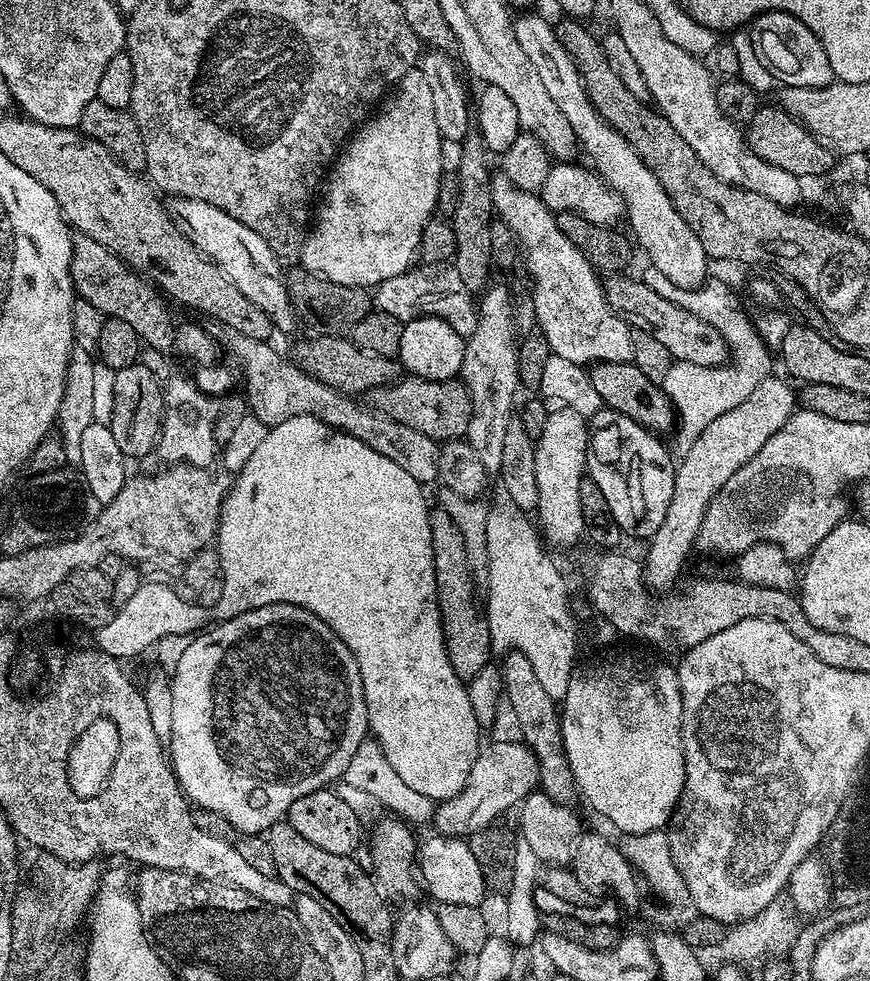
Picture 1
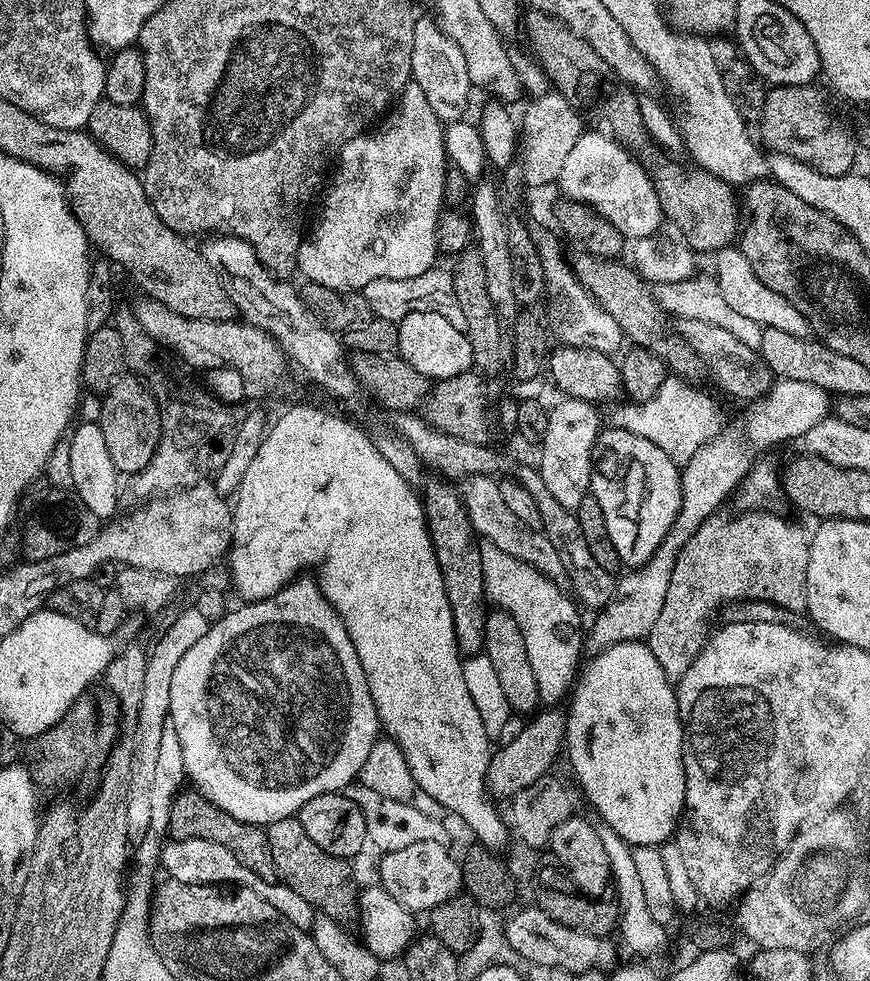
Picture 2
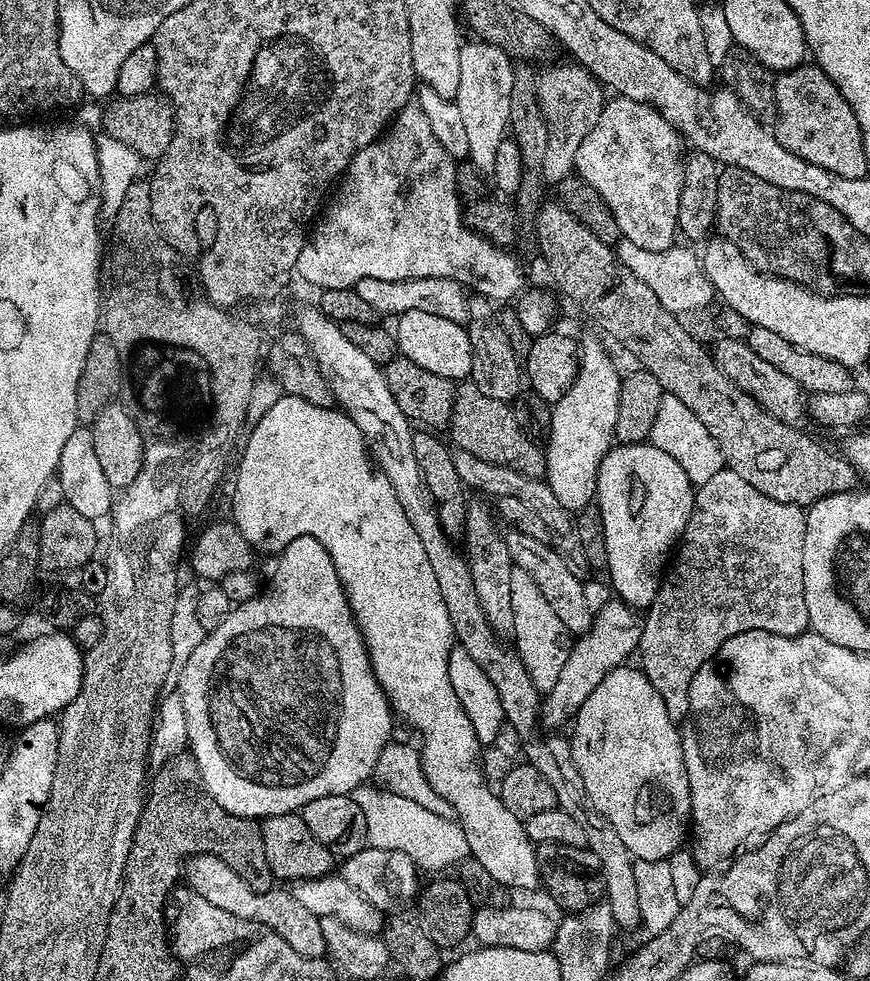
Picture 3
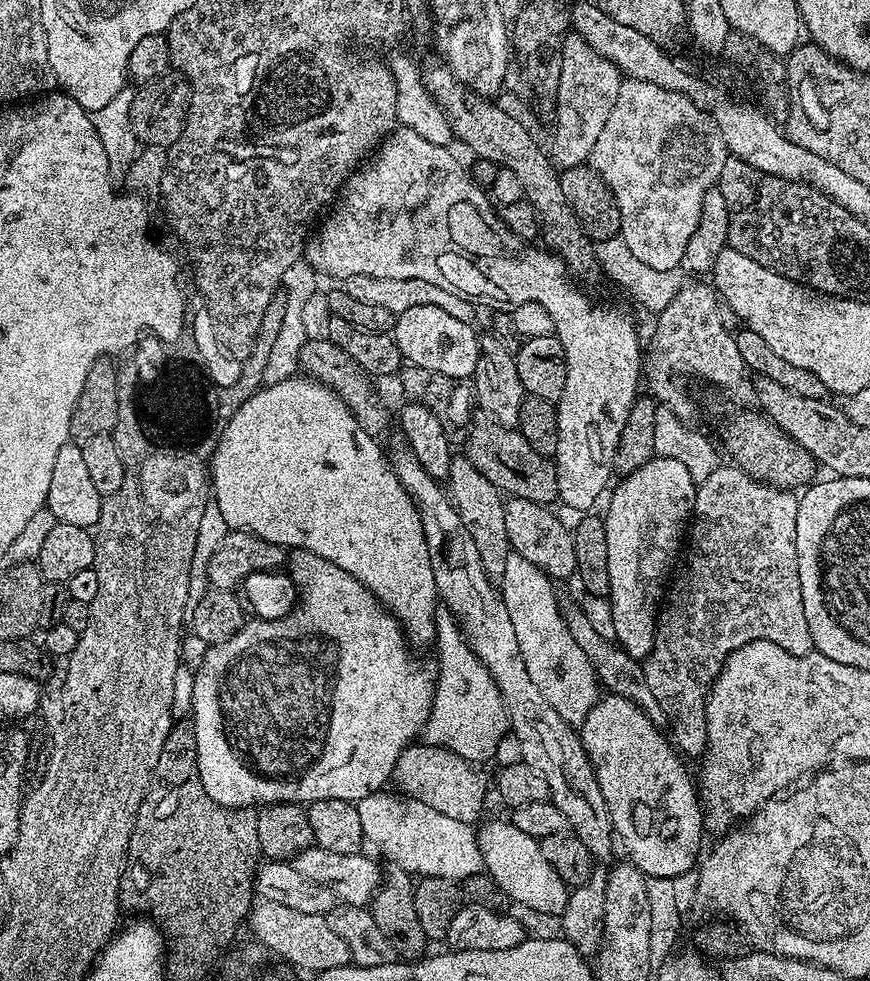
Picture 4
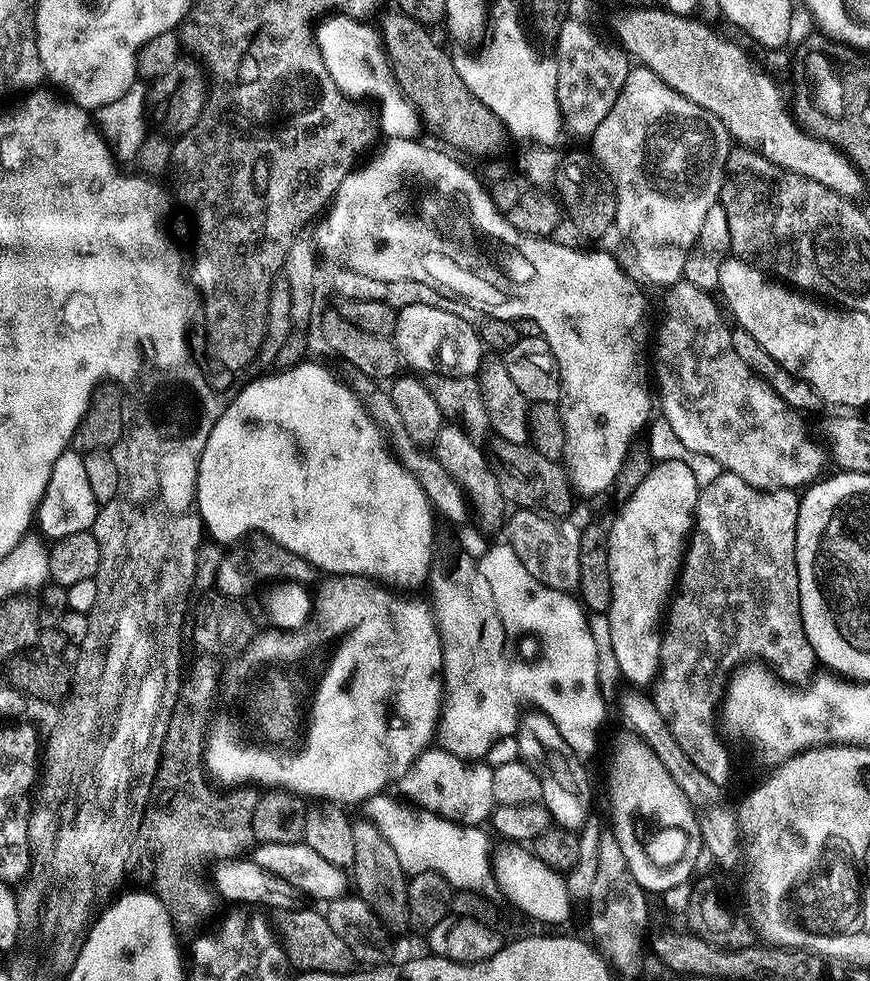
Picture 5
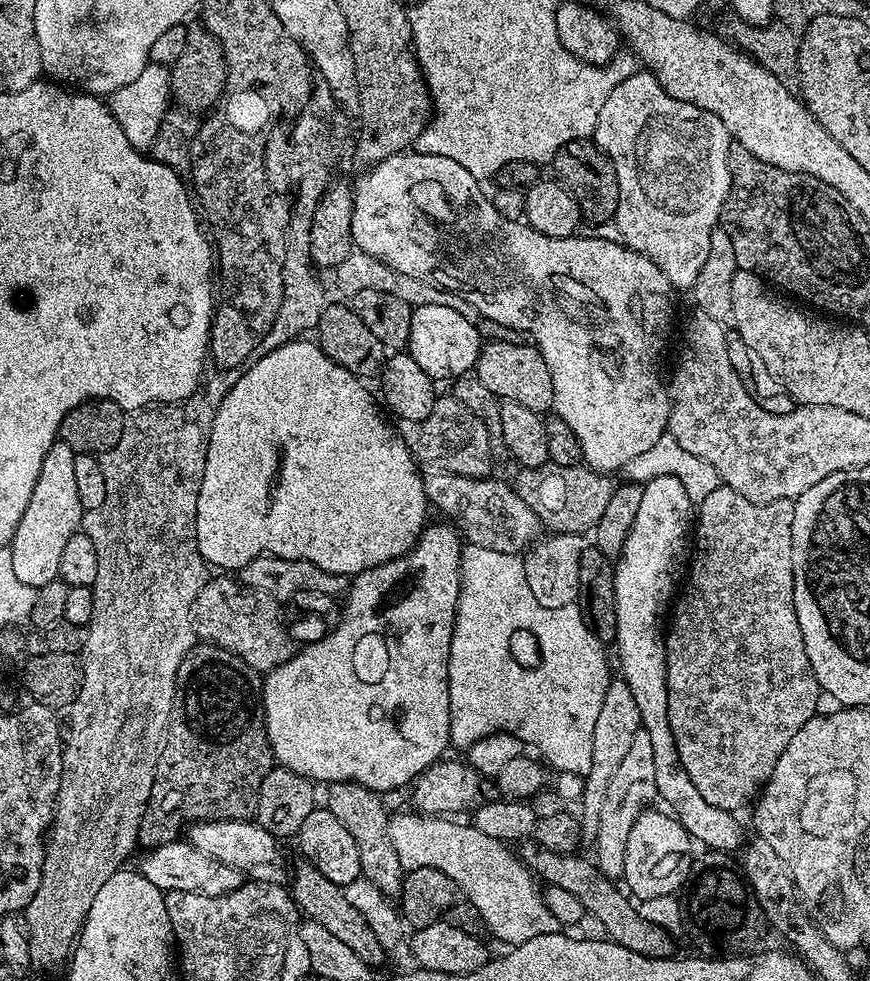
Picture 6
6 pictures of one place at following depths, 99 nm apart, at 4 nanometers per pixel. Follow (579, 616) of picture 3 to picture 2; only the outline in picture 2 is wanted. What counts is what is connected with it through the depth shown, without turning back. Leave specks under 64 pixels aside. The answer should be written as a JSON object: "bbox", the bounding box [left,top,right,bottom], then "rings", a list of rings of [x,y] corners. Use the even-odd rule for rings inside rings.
{"bbox":[458,476,566,582],"rings":[[[466,476],[459,481],[458,491],[477,537],[498,546],[500,550],[506,550],[506,554],[514,554],[514,558],[534,566],[534,570],[538,570],[554,581],[560,582],[565,579],[566,570],[562,566],[562,558],[558,558],[558,550],[554,550],[554,546],[550,546],[543,531],[536,531],[530,526],[526,526],[526,523],[522,522],[506,506],[505,499],[502,498],[500,484],[493,477]]]}

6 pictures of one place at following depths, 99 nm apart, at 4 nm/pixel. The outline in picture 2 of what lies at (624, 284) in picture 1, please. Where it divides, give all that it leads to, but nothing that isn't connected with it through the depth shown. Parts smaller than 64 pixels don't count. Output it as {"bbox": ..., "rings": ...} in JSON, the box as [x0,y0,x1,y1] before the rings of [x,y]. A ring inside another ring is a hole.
{"bbox":[678,316,774,402],"rings":[[[685,316],[679,321],[678,331],[680,337],[694,350],[700,359],[701,365],[716,379],[716,384],[724,392],[737,396],[743,402],[751,402],[764,397],[772,389],[774,375],[759,351],[746,346],[739,338],[734,338],[722,326],[711,322],[704,322],[700,318]]]}

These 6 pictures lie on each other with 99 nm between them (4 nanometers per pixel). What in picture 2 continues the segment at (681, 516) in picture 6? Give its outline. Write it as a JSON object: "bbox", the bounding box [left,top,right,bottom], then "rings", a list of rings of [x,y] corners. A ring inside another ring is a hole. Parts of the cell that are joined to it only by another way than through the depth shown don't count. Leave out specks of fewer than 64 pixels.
{"bbox":[590,427,682,569],"rings":[[[605,427],[596,437],[592,451],[590,495],[598,498],[598,506],[602,506],[602,514],[606,514],[610,542],[614,542],[614,550],[618,550],[618,558],[625,569],[641,568],[656,553],[658,546],[662,546],[670,526],[674,526],[674,518],[678,518],[678,510],[682,506],[680,474],[681,469],[666,456],[665,451],[628,430]]]}

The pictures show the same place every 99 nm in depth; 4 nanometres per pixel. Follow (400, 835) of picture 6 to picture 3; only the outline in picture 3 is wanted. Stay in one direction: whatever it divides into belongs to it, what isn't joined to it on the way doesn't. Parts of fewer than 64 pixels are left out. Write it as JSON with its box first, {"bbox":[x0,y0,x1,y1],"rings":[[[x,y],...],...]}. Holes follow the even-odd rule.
{"bbox":[350,786,469,874],"rings":[[[361,786],[350,793],[354,802],[362,806],[366,814],[366,834],[371,847],[382,850],[398,850],[416,863],[417,869],[440,874],[443,868],[455,869],[460,861],[469,859],[468,843],[462,826],[456,820],[442,818],[410,802],[410,798],[398,798],[375,786]]]}

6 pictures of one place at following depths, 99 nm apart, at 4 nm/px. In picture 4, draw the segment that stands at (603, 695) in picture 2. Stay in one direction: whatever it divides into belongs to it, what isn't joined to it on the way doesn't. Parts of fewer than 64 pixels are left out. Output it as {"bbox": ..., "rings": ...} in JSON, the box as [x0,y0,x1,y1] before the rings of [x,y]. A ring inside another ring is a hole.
{"bbox":[578,694,706,880],"rings":[[[611,694],[605,697],[605,700],[604,697],[597,699],[578,728],[578,735],[592,764],[592,775],[602,790],[615,835],[619,843],[620,840],[624,843],[630,863],[645,877],[673,880],[678,874],[693,871],[701,855],[700,835],[705,835],[706,829],[697,785],[693,775],[691,778],[684,770],[685,761],[678,755],[669,737],[656,729],[659,727],[633,700]]]}

